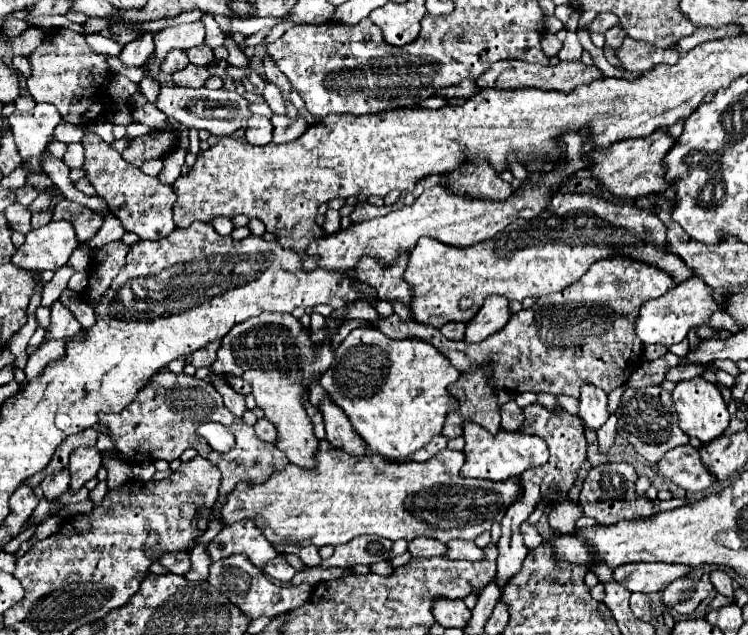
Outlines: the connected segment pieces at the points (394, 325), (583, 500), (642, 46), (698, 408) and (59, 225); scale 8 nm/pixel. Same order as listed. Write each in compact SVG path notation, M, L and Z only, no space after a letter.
M606 257L596 261L584 277L568 285L562 293L542 299L542 309L536 304L510 317L504 329L478 343L474 349L464 349L462 341L446 339L438 329L420 325L412 319L402 321L398 315L372 321L384 335L394 339L422 339L450 357L458 371L470 371L480 365L492 365L492 385L516 393L552 393L578 399L582 385L598 385L610 393L622 387L630 373L644 361L644 345L634 333L634 317L642 303L662 297L678 285L674 277L652 265L638 265L630 257Z
M606 463L592 467L584 487L580 491L580 505L586 517L596 519L600 525L614 525L624 519L638 519L638 517L652 517L656 511L656 505L646 497L636 493L636 471L628 463Z
M626 37L622 47L616 51L616 57L622 63L624 71L644 73L654 69L656 65L674 65L678 61L678 53L674 49L658 49L646 41L636 41Z
M690 379L690 381L680 381L676 389L672 391L672 401L676 407L676 413L680 417L680 427L690 435L700 439L702 443L710 443L716 437L720 437L728 423L730 423L730 413L726 407L726 401L720 395L720 389L714 383L708 383L706 379Z
M52 221L26 235L26 243L14 253L12 263L24 269L56 271L66 265L78 239L70 221Z

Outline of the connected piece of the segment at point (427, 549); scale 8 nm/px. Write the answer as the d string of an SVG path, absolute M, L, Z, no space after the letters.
M418 537L418 539L408 543L408 551L410 551L412 557L436 557L436 555L444 555L446 553L446 545L436 541L436 539Z

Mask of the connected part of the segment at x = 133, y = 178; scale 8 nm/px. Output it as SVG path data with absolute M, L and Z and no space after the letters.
M84 133L80 141L84 145L84 173L90 185L96 189L98 197L102 197L108 209L120 219L126 231L136 233L140 239L160 239L174 231L172 207L176 201L176 193L170 185L160 183L156 177L142 173L138 167L126 163L118 151L114 151L102 137L94 133Z

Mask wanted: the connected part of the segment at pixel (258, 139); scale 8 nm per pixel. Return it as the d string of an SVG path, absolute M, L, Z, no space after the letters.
M252 115L246 125L246 141L252 145L266 145L272 141L272 123L268 117Z

